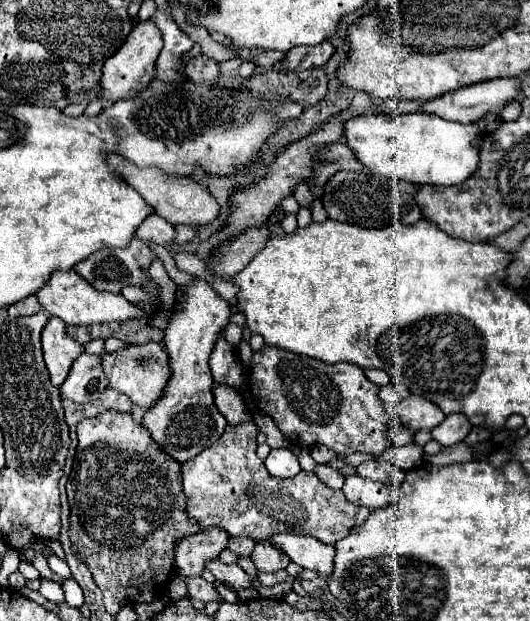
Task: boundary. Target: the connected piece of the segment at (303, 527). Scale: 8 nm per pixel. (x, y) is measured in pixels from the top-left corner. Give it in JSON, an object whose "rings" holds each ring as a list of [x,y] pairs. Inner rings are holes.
{"rings":[[[255,423],[229,425],[221,441],[207,447],[181,467],[183,493],[187,497],[187,515],[199,523],[199,529],[219,527],[231,537],[265,539],[273,533],[301,533],[333,545],[369,517],[367,507],[349,503],[343,491],[321,483],[317,475],[301,471],[295,477],[273,477],[257,457]]]}

